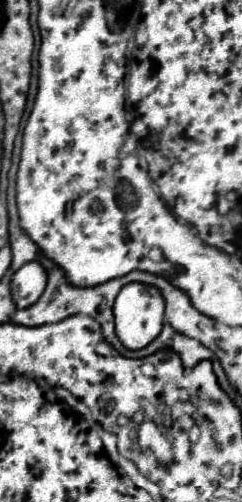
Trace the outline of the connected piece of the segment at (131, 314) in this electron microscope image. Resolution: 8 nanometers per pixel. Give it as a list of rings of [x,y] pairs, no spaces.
[[[128,283],[116,297],[114,303],[116,317],[116,335],[126,349],[144,349],[150,341],[154,341],[164,327],[164,299],[156,287],[144,283]]]

